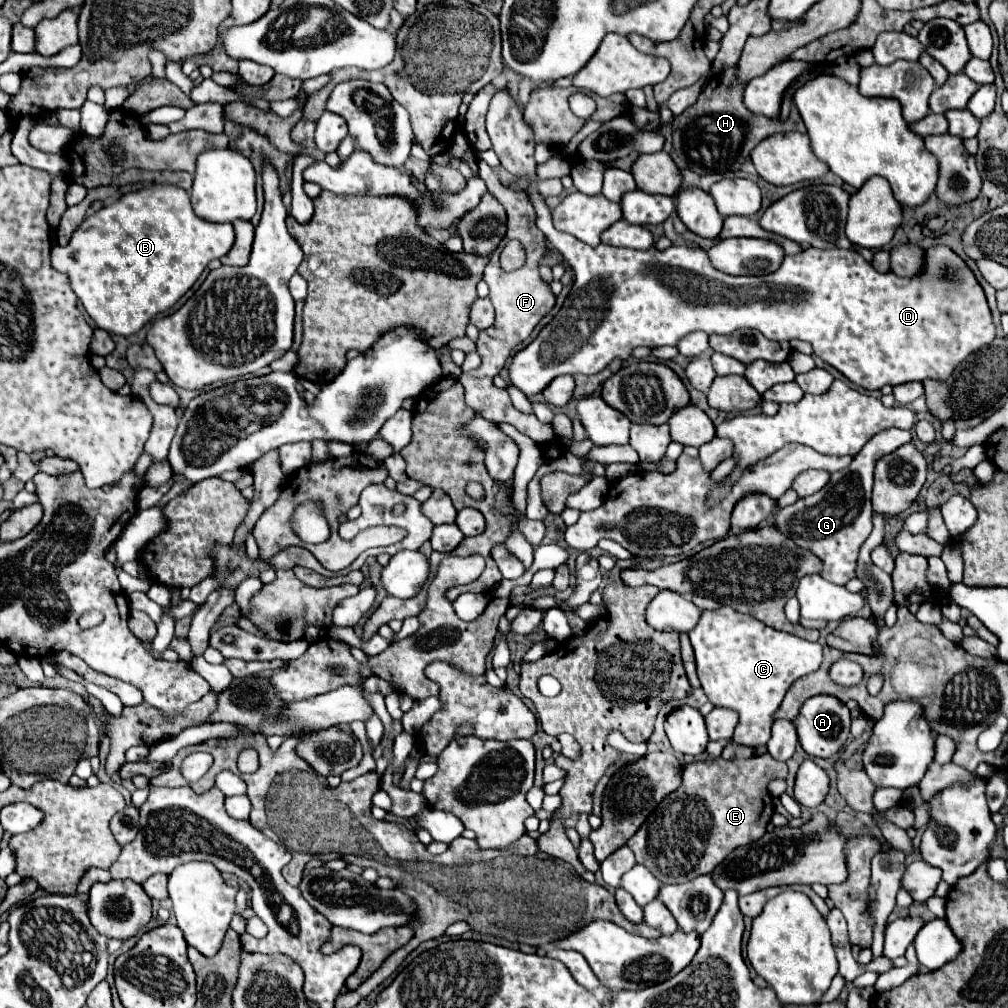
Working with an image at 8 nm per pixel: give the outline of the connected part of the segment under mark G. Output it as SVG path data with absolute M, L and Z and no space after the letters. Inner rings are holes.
M886 429L874 435L862 451L854 457L848 469L842 469L832 475L830 483L818 491L816 495L808 495L798 499L794 505L780 509L774 517L774 527L790 537L800 547L814 551L824 563L822 577L836 585L846 585L854 577L856 559L862 543L868 539L872 531L872 505L870 491L874 481L874 465L880 457L896 451L898 447L912 441L912 433L906 429Z

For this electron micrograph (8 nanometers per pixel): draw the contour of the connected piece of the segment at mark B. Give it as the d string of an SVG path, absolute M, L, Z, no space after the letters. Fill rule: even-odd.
M152 185L104 205L86 217L72 233L66 247L52 249L52 265L66 273L72 291L82 301L94 323L116 335L138 333L154 315L168 311L200 277L212 259L224 257L234 245L232 223L210 223L200 219L190 205L190 195L174 185Z

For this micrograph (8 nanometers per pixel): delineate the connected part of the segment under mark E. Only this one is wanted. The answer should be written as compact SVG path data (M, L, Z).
M768 753L752 755L750 759L740 759L740 761L724 761L722 757L694 761L684 767L684 783L682 783L684 799L680 797L680 791L664 797L626 845L634 851L636 863L652 871L660 883L686 883L690 879L706 875L736 847L758 841L766 833L766 825L774 813L774 803L768 791L768 783L774 777L786 779L786 775L788 775L786 763L776 761Z

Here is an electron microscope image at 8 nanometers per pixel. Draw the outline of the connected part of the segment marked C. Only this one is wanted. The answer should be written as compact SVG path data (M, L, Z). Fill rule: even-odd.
M732 607L702 611L698 625L688 635L696 655L700 687L714 707L726 707L738 713L740 721L732 739L752 749L768 743L774 713L778 711L790 685L816 671L822 663L820 643L762 625L758 619L742 615Z

